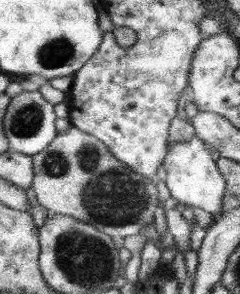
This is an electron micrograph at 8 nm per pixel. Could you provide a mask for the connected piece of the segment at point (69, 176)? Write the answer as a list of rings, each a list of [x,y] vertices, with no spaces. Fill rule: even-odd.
[[[74,125],[56,138],[38,154],[33,155],[33,183],[36,198],[49,214],[64,214],[94,225],[108,236],[122,240],[125,236],[138,234],[144,226],[154,224],[156,210],[161,203],[158,199],[157,181],[142,176],[118,160],[108,147],[95,136],[82,132]]]

